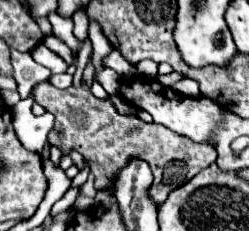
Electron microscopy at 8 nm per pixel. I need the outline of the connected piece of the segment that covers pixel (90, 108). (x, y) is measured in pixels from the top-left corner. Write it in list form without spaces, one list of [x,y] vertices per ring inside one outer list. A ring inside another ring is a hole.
[[[40,82],[34,86],[34,102],[44,106],[46,112],[54,115],[55,124],[48,135],[48,142],[57,146],[62,154],[69,155],[71,149],[78,151],[89,163],[94,175],[96,190],[108,190],[114,194],[114,184],[118,172],[132,160],[146,160],[152,168],[154,182],[148,188],[150,200],[156,208],[168,198],[168,194],[188,180],[192,180],[200,170],[216,162],[216,148],[210,142],[196,144],[184,136],[162,128],[160,124],[146,124],[138,116],[120,116],[110,100],[98,100],[86,88],[54,88],[50,82]]]

